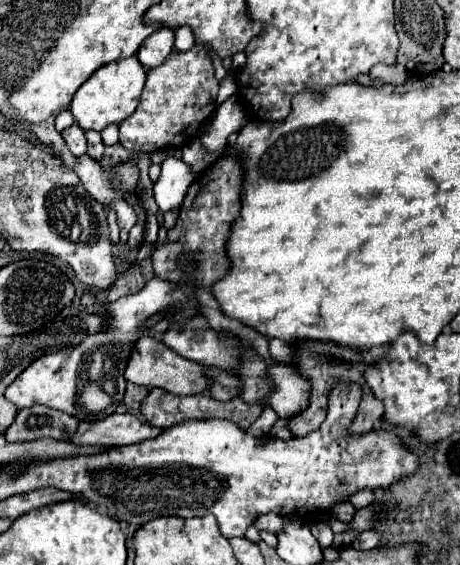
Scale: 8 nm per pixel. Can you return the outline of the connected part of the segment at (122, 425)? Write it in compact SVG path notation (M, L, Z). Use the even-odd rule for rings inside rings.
M114 413L100 421L84 421L80 423L72 443L76 445L134 445L146 439L154 439L162 433L162 429L142 423L138 417L130 413Z

